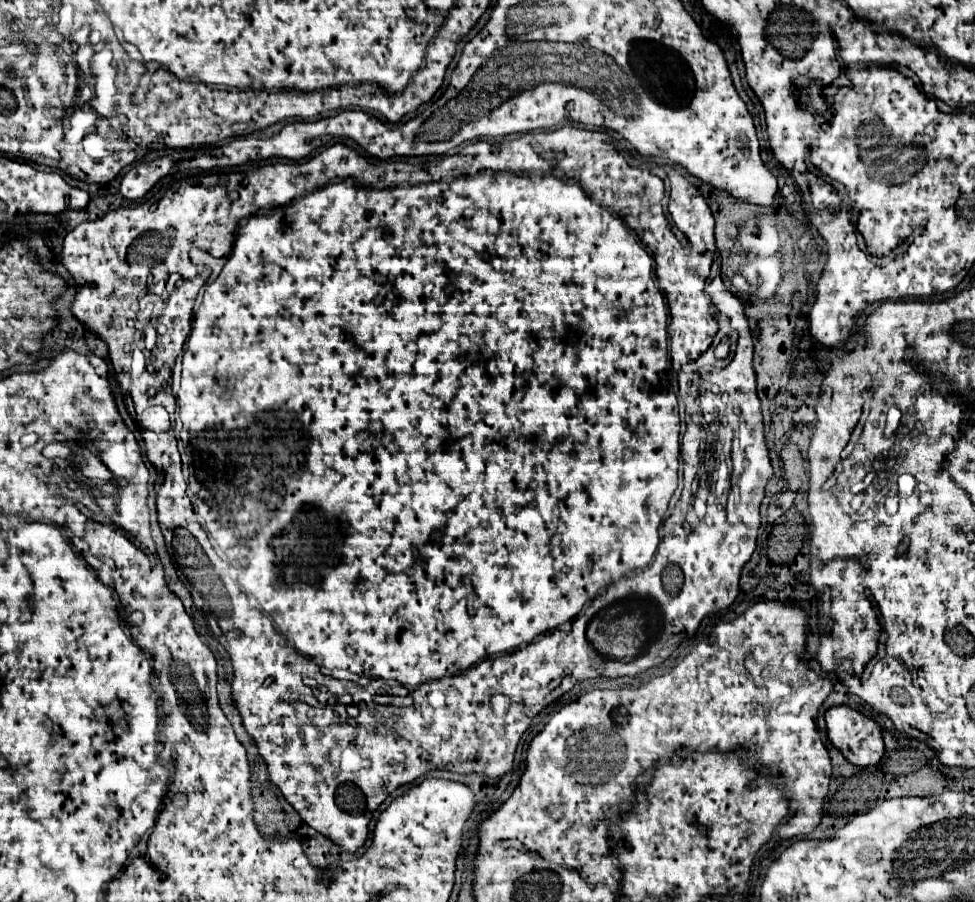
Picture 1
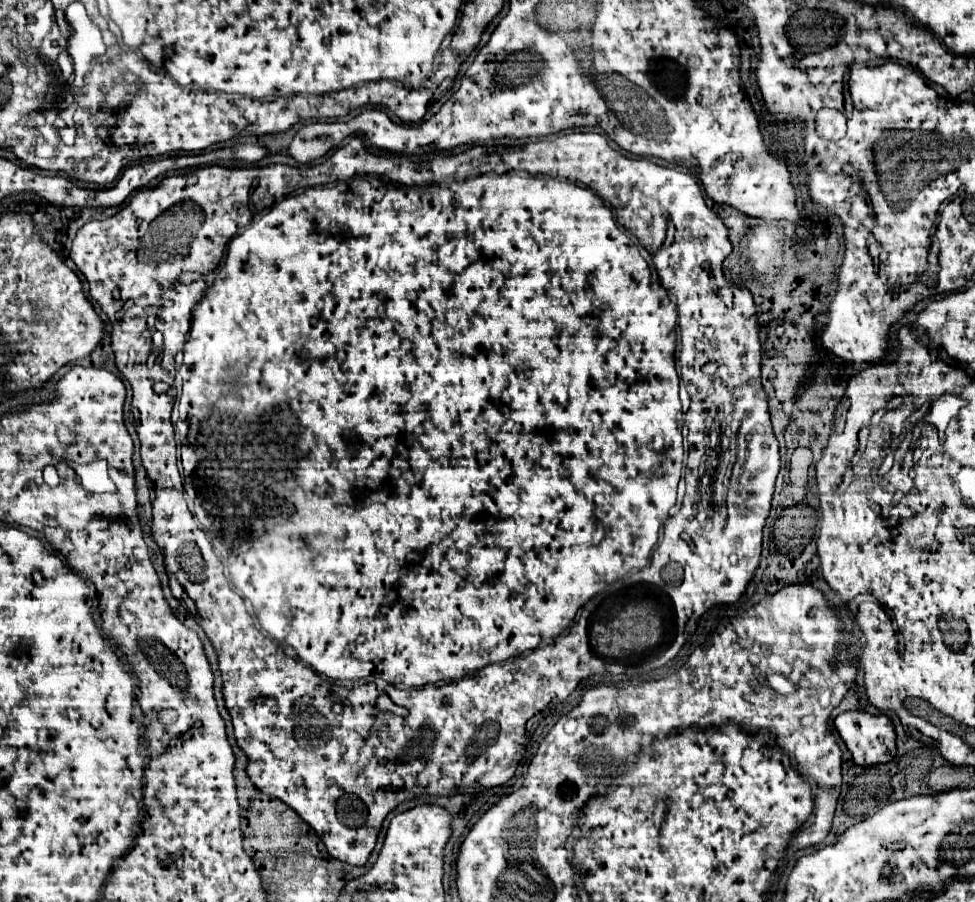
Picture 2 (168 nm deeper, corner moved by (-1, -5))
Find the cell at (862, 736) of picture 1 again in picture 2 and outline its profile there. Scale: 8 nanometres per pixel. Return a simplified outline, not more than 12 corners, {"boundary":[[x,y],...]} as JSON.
{"boundary":[[847,711],[835,729],[857,765],[895,757],[887,715]]}

